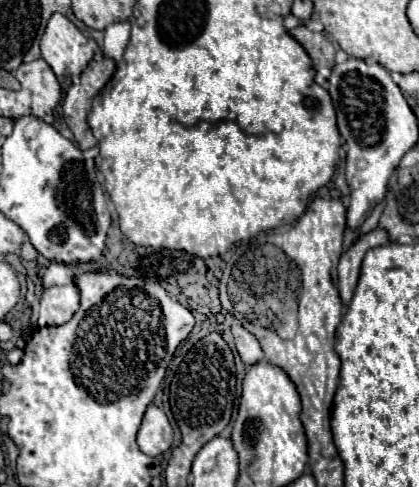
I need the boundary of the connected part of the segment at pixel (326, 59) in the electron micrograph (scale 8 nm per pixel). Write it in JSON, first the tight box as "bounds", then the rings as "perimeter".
{"bounds":[289,26,335,85],"perimeter":[[[297,26],[289,30],[289,34],[307,50],[315,66],[315,82],[323,85],[335,66],[335,46],[325,34],[311,32],[307,26]]]}

